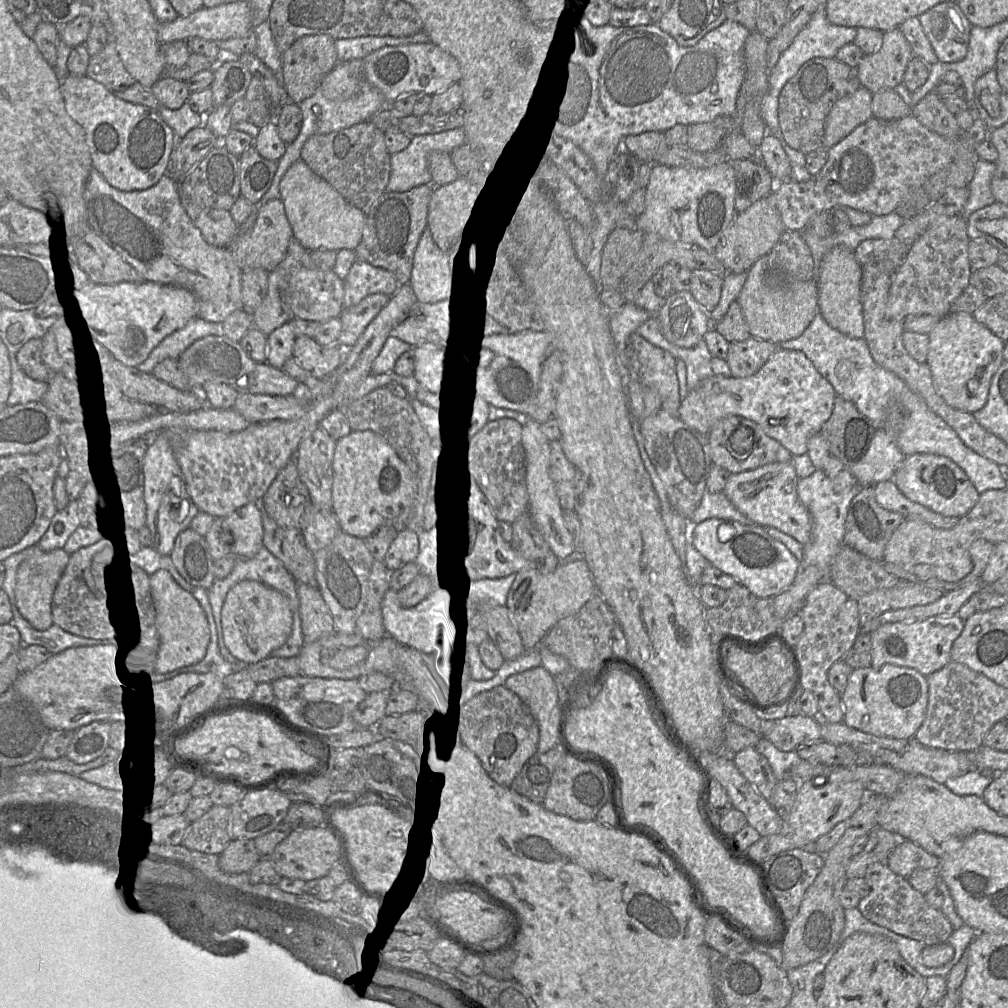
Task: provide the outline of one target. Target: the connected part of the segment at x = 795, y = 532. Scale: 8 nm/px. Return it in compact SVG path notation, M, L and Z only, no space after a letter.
M775 462L754 470L730 474L721 493L754 524L774 527L806 545L811 539L812 520L798 497L798 481L792 462Z

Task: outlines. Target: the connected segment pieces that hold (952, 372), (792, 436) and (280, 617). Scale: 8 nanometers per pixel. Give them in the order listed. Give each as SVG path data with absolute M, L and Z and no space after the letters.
M959 312L941 318L928 334L929 346L926 357L933 384L943 400L954 409L973 414L982 409L988 398L992 377L1003 363L1004 344L986 326L977 322L972 314Z
M777 349L767 360L767 362L752 376L744 378L735 378L730 376L725 378L722 376L713 375L706 379L703 379L698 383L698 385L690 390L685 398L681 400L680 407L678 409L678 417L686 423L688 426L700 432L702 435L708 435L712 427L721 419L728 416L741 416L746 419L749 419L757 423L765 432L767 436L778 441L782 446L784 446L793 457L807 454L807 442L808 440L816 435L820 434L822 425L829 419L831 416L834 401L837 397L835 390L832 385L815 369L812 362L806 357L806 355L798 350L785 350Z
M243 580L228 590L220 620L225 647L238 661L251 665L286 643L292 631L293 612L288 598L278 590L257 580Z

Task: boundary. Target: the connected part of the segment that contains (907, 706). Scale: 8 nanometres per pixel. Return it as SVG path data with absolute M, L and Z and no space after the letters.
M885 664L881 668L855 669L841 694L843 722L876 736L912 738L925 720L929 701L928 679L913 668Z

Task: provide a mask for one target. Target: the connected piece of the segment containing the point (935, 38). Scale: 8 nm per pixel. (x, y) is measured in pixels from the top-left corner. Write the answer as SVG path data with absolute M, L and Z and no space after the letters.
M956 2L939 3L918 18L939 61L965 58L972 25Z

